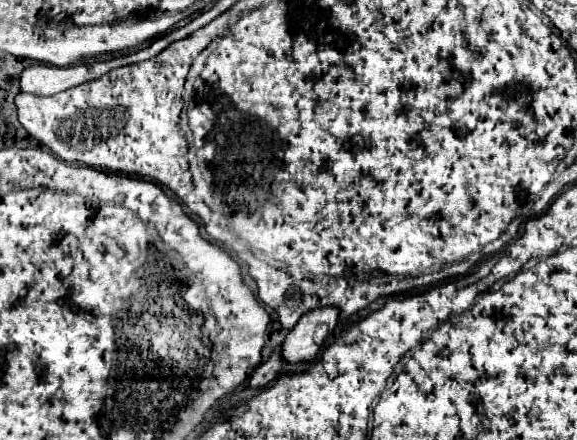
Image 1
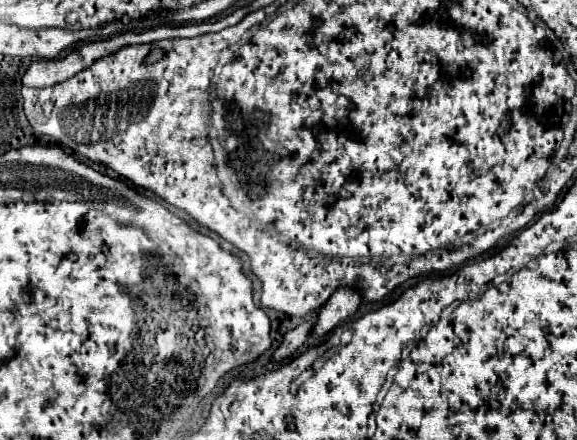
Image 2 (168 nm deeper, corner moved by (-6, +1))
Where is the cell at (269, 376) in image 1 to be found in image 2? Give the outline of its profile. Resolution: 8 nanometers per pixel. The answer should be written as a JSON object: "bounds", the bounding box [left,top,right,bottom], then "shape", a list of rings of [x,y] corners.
{"bounds":[275,320,313,360],"shape":[[[307,320],[307,322],[301,322],[299,326],[295,326],[293,330],[289,330],[289,332],[285,334],[285,338],[283,338],[283,344],[281,344],[281,346],[277,348],[277,352],[275,352],[275,360],[285,360],[285,358],[289,358],[289,356],[307,340],[311,328],[313,328],[313,320]]]}

